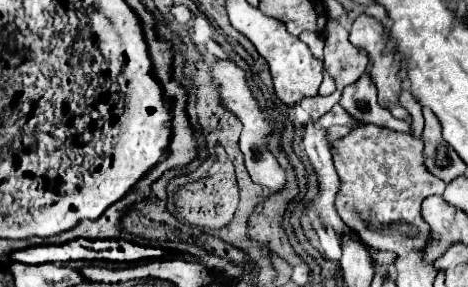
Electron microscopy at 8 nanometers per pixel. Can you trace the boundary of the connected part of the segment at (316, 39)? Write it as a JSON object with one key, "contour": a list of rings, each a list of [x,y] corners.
{"contour":[[[303,32],[301,36],[299,36],[311,50],[313,50],[313,54],[315,54],[315,58],[319,58],[319,60],[323,60],[323,44],[325,44],[325,38],[323,38],[323,34],[315,34],[315,32]]]}

